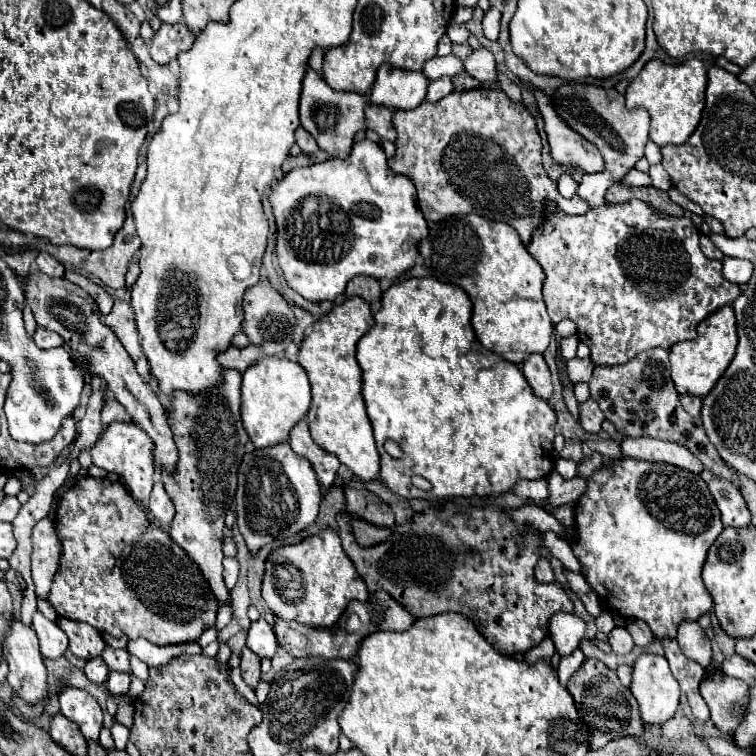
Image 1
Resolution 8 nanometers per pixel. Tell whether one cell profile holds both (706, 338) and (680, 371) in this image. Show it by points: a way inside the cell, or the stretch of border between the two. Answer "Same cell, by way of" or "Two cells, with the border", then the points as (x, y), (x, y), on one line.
Same cell, by way of (693, 354)

